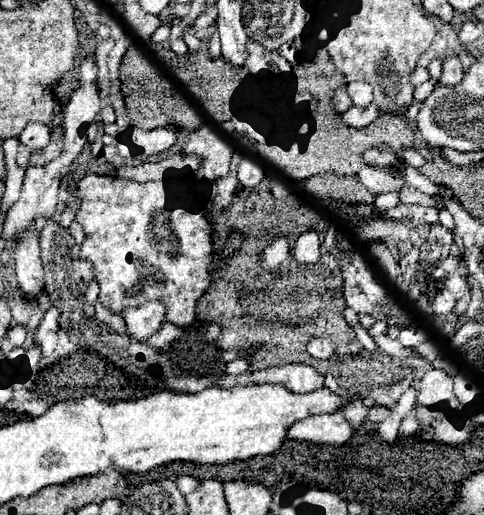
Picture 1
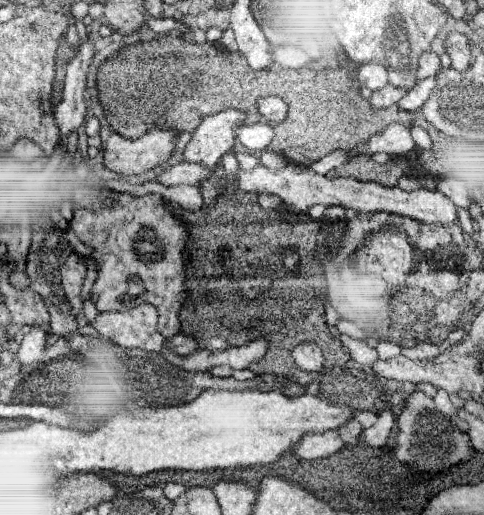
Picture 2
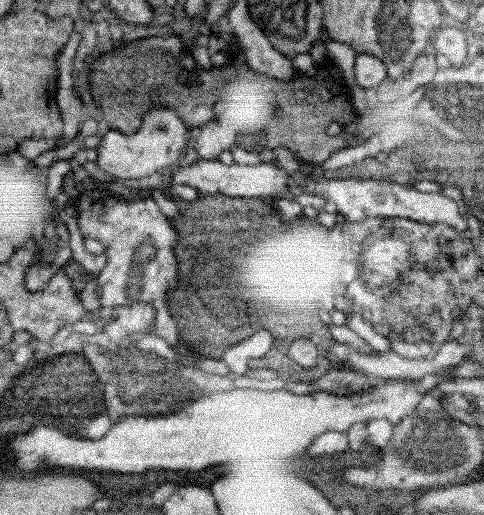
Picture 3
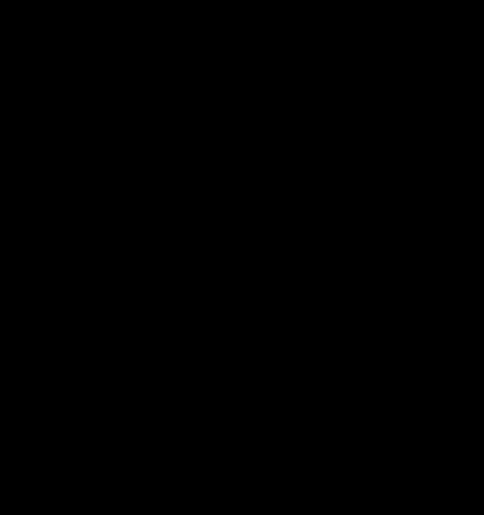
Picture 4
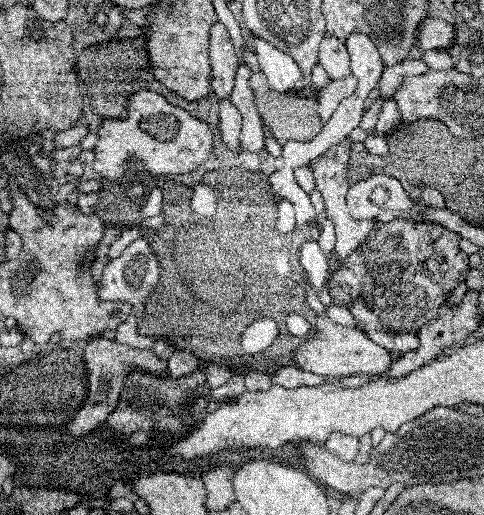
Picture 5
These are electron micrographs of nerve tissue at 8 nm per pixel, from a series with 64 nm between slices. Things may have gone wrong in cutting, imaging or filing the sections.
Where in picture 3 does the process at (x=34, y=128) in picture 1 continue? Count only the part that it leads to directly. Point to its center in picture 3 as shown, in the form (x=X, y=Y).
(x=31, y=149)

